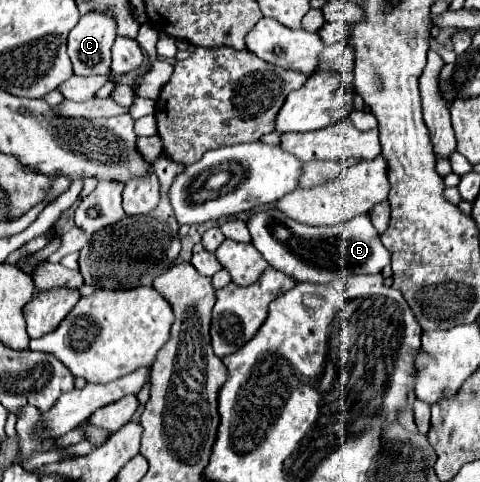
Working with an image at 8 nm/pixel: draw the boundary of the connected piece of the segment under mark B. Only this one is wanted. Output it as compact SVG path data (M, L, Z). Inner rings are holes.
M268 208L268 210L252 214L246 220L246 226L252 234L252 244L256 246L258 252L262 252L266 262L270 266L290 274L298 282L324 284L324 270L334 272L338 276L344 276L344 274L380 274L380 270L392 262L392 254L390 254L390 250L386 250L386 246L382 246L380 234L372 226L368 212L358 214L358 218L352 218L344 224L338 224L338 226L306 226L306 224L294 222L292 218L286 218L286 214L278 214L278 210L274 210L274 208Z

